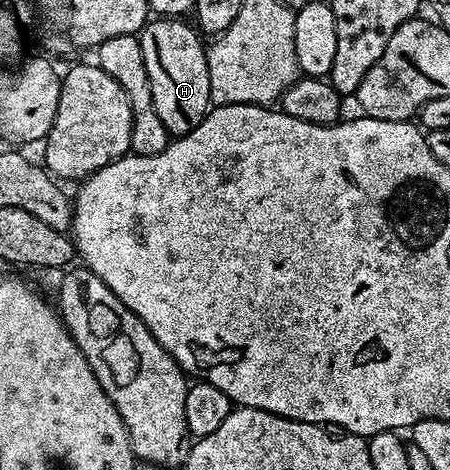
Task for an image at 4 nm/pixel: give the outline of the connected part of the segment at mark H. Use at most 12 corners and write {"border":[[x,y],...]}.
{"border":[[157,17],[140,31],[155,115],[174,138],[211,108],[202,34]]}

